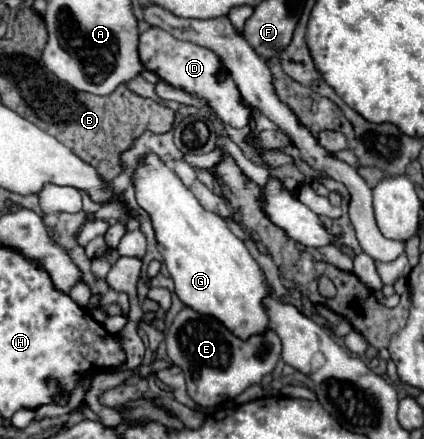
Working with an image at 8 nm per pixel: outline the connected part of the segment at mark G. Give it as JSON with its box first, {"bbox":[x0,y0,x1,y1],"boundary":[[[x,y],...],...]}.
{"bbox":[132,154,270,340],"boundary":[[[146,154],[138,162],[138,166],[132,174],[132,184],[136,190],[138,206],[142,210],[146,210],[152,220],[154,234],[158,240],[158,252],[162,254],[164,264],[166,264],[170,276],[174,278],[176,296],[186,306],[196,308],[196,312],[216,316],[230,332],[234,332],[236,336],[240,336],[244,340],[256,332],[264,332],[264,328],[268,328],[268,316],[264,316],[262,298],[270,294],[270,288],[266,286],[264,274],[262,274],[258,262],[250,256],[244,242],[230,232],[230,228],[218,214],[204,210],[200,206],[200,202],[196,200],[196,196],[176,176],[176,172],[172,168],[168,168],[156,154]]]}

